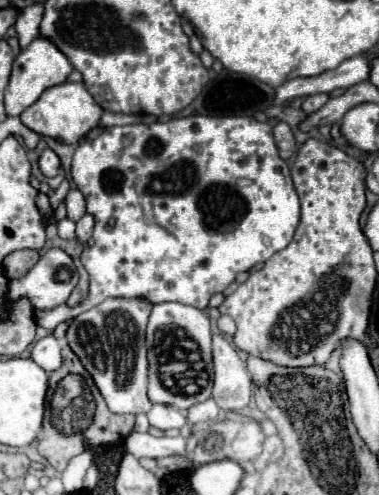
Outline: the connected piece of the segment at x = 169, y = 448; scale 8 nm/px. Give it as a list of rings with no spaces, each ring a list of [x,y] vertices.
[[[132,430],[124,438],[124,450],[134,454],[136,458],[162,458],[170,454],[186,452],[186,438],[184,436],[152,436]]]

